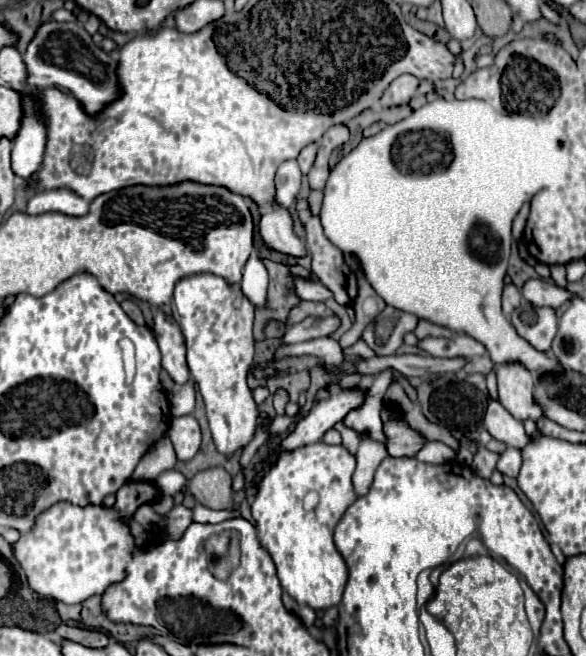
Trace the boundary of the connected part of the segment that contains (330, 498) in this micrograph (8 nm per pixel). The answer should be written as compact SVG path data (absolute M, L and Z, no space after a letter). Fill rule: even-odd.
M317 442L279 452L277 460L257 482L251 514L259 540L277 566L283 590L313 610L337 606L341 602L341 588L345 588L345 576L349 576L349 568L345 568L345 560L341 560L341 552L333 544L333 528L345 514L345 508L357 500L351 484L353 470L355 458L343 446ZM307 492L319 494L319 504L313 510L305 510L303 506Z

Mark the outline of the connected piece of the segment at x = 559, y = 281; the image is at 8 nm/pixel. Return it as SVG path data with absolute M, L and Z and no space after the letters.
M556 264L550 266L550 273L550 277L554 281L554 283L566 289L567 280L565 265Z

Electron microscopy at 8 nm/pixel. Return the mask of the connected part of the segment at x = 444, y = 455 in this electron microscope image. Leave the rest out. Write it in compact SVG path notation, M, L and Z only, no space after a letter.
M427 442L423 450L419 452L419 460L427 464L445 464L445 462L455 460L455 456L457 452L443 442Z

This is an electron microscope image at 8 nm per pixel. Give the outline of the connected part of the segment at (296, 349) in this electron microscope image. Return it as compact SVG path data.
M315 338L299 344L281 344L273 354L273 360L279 362L287 356L305 356L305 354L317 356L323 364L329 364L329 368L341 368L341 364L345 364L343 350L339 342L333 338Z

